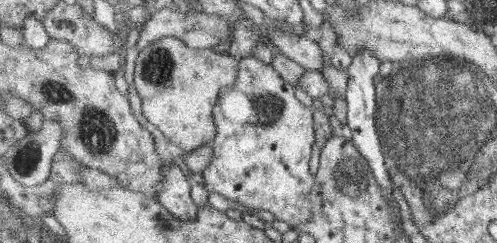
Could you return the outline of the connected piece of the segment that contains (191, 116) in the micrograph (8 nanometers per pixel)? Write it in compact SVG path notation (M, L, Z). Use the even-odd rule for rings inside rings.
M167 36L151 43L133 60L133 80L141 101L142 115L178 146L183 157L216 140L218 129L213 108L222 90L233 86L239 76L240 61L233 53L187 46L182 38Z

